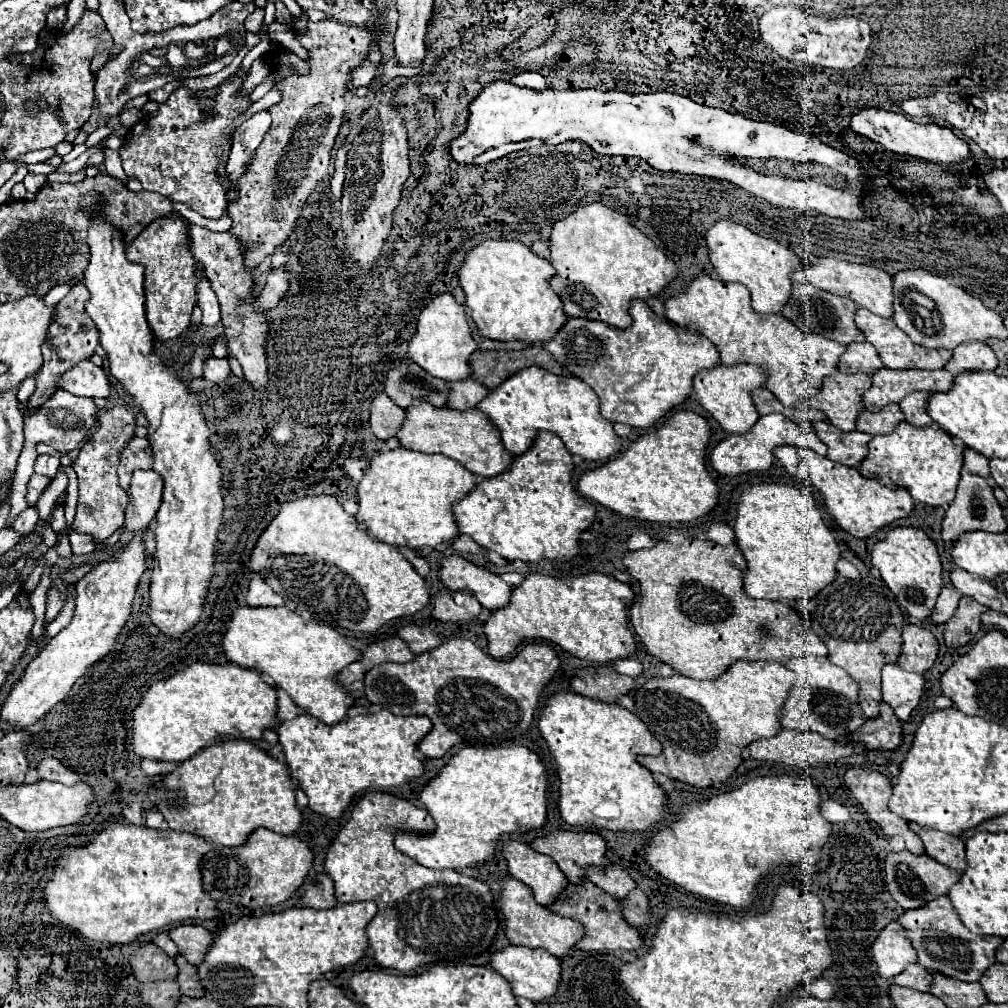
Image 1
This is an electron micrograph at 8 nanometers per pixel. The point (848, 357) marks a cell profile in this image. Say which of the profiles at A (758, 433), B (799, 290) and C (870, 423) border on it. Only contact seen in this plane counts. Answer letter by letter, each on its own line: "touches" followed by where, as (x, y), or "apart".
A: apart
B: touches (855, 343)
C: apart

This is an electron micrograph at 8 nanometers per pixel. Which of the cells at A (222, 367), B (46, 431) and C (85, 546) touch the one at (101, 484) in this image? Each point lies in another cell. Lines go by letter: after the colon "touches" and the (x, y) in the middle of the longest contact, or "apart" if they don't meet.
A: apart
B: touches (95, 426)
C: touches (85, 533)

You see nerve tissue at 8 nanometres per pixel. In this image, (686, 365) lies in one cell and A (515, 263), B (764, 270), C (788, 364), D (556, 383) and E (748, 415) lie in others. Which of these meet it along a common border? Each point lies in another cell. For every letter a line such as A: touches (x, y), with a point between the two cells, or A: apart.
A: touches (556, 333)
B: apart
C: touches (712, 342)
D: touches (596, 396)
E: touches (699, 372)

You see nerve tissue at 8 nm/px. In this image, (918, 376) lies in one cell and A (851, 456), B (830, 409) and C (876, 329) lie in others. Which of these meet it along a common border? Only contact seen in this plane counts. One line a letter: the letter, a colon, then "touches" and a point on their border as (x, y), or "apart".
A: apart
B: touches (864, 393)
C: touches (914, 368)

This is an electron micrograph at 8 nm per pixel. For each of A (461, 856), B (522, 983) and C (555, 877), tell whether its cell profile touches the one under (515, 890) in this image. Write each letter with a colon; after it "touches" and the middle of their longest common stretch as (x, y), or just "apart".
A: apart
B: touches (537, 948)
C: touches (531, 891)

